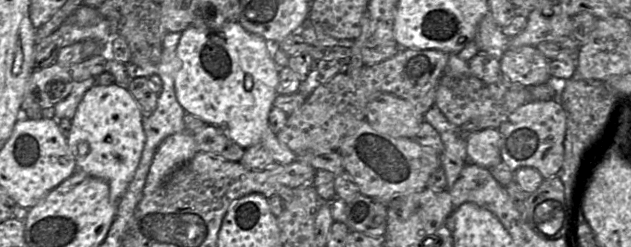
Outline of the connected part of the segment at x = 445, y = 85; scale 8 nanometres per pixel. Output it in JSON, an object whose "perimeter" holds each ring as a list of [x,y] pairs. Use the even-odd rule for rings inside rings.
{"perimeter":[[[450,54],[438,84],[435,104],[455,126],[471,123],[478,132],[487,128],[499,129],[513,112],[528,102],[535,102],[531,101],[529,87],[511,82],[504,76],[493,84],[487,84],[470,73],[468,62]]]}

